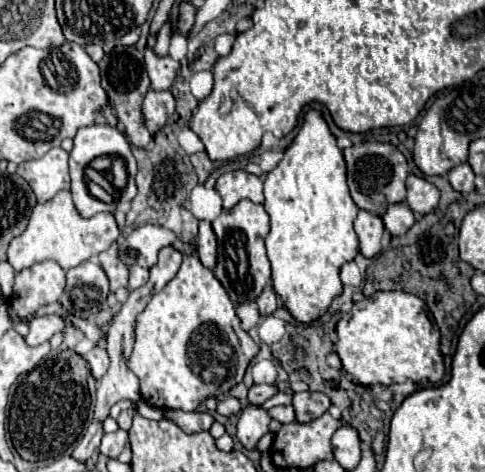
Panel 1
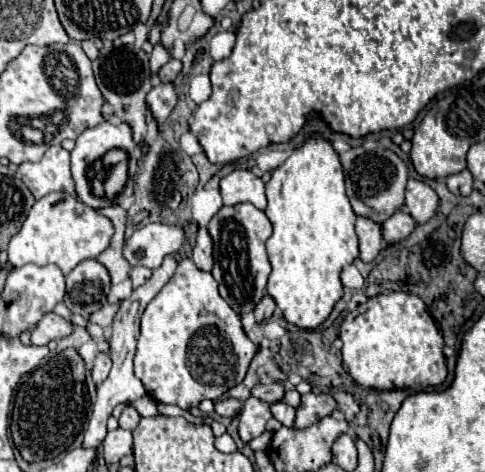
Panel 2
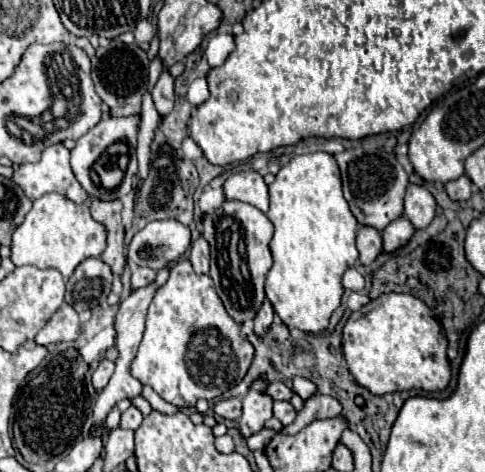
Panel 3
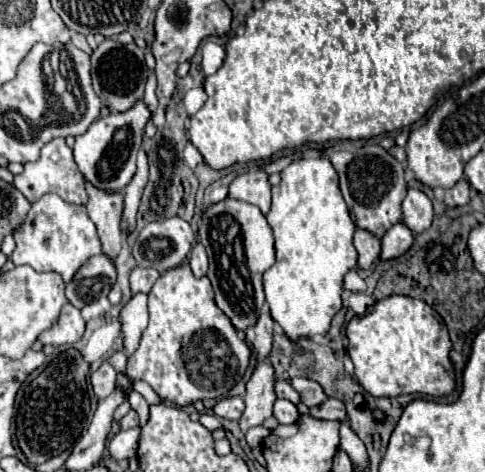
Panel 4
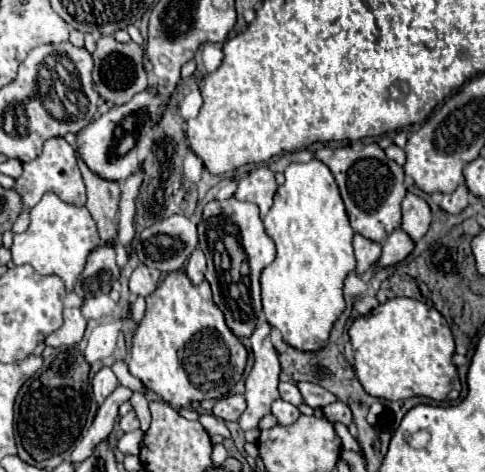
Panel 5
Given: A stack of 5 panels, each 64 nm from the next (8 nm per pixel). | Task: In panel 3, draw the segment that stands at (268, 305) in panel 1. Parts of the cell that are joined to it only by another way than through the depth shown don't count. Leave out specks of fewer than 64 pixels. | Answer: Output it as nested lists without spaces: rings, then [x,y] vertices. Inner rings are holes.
[[[264,300],[262,308],[258,310],[256,318],[254,318],[254,332],[264,338],[268,332],[270,332],[270,326],[272,326],[272,320],[274,320],[274,310],[272,310],[272,304],[268,300]]]

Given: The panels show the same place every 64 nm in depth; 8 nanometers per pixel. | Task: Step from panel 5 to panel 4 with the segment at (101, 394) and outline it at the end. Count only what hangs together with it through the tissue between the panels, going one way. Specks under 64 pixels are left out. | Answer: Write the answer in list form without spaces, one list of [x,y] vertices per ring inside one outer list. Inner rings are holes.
[[[104,362],[94,374],[92,374],[92,388],[94,394],[104,400],[106,396],[110,396],[114,390],[116,390],[116,370]]]

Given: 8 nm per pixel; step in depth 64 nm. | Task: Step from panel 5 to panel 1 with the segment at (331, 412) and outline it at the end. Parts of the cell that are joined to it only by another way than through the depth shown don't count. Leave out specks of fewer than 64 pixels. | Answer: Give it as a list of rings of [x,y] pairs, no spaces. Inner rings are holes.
[[[298,392],[294,394],[294,410],[296,410],[296,422],[308,424],[316,418],[320,418],[330,408],[330,398],[322,392]]]

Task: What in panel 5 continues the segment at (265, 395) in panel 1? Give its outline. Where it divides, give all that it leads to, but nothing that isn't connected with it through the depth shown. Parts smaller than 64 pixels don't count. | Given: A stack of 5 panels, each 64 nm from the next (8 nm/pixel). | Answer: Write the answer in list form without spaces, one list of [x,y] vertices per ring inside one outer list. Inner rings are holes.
[[[280,382],[280,398],[294,404],[294,406],[300,406],[304,402],[298,386],[292,382]]]

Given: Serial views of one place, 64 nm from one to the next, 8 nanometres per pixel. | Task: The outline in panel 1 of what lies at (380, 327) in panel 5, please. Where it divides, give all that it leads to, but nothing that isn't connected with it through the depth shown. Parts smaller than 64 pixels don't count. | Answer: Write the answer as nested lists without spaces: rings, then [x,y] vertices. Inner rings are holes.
[[[390,290],[376,292],[362,302],[356,302],[354,308],[340,318],[336,334],[336,352],[344,372],[352,374],[362,386],[390,386],[392,382],[400,384],[406,380],[416,384],[438,384],[444,378],[440,330],[428,318],[426,304],[414,294]]]

